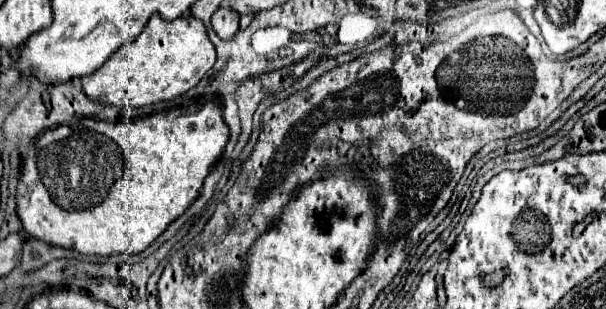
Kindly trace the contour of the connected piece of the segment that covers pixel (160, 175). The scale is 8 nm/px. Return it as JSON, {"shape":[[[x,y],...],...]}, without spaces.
{"shape":[[[204,104],[204,106],[188,106],[188,108],[176,108],[168,110],[164,114],[152,114],[148,118],[136,120],[136,122],[118,122],[118,124],[108,124],[108,122],[96,122],[90,118],[80,120],[78,124],[64,124],[54,130],[48,130],[42,134],[42,138],[36,144],[36,152],[24,154],[22,158],[22,178],[18,184],[18,216],[24,224],[24,230],[52,246],[62,246],[68,250],[76,250],[80,254],[96,254],[96,256],[114,256],[114,254],[140,254],[144,252],[178,216],[184,214],[184,210],[200,196],[202,182],[210,174],[212,166],[218,162],[222,156],[224,148],[228,144],[228,124],[224,122],[220,108],[216,104]]]}

